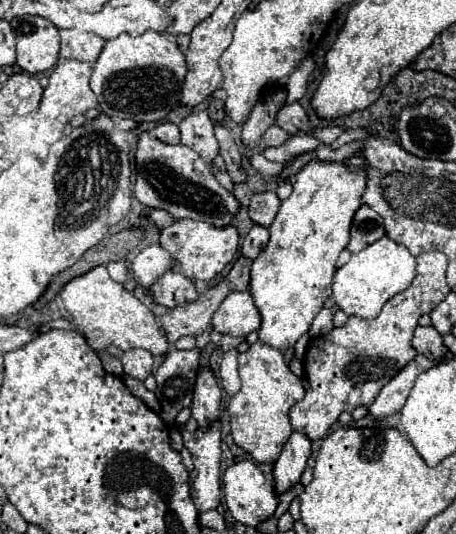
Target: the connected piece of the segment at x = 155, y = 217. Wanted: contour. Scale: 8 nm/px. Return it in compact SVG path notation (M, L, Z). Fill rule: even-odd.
M151 209L149 211L149 219L153 223L157 223L159 227L165 227L165 225L171 225L173 223L173 217L167 211L163 211L163 209Z

